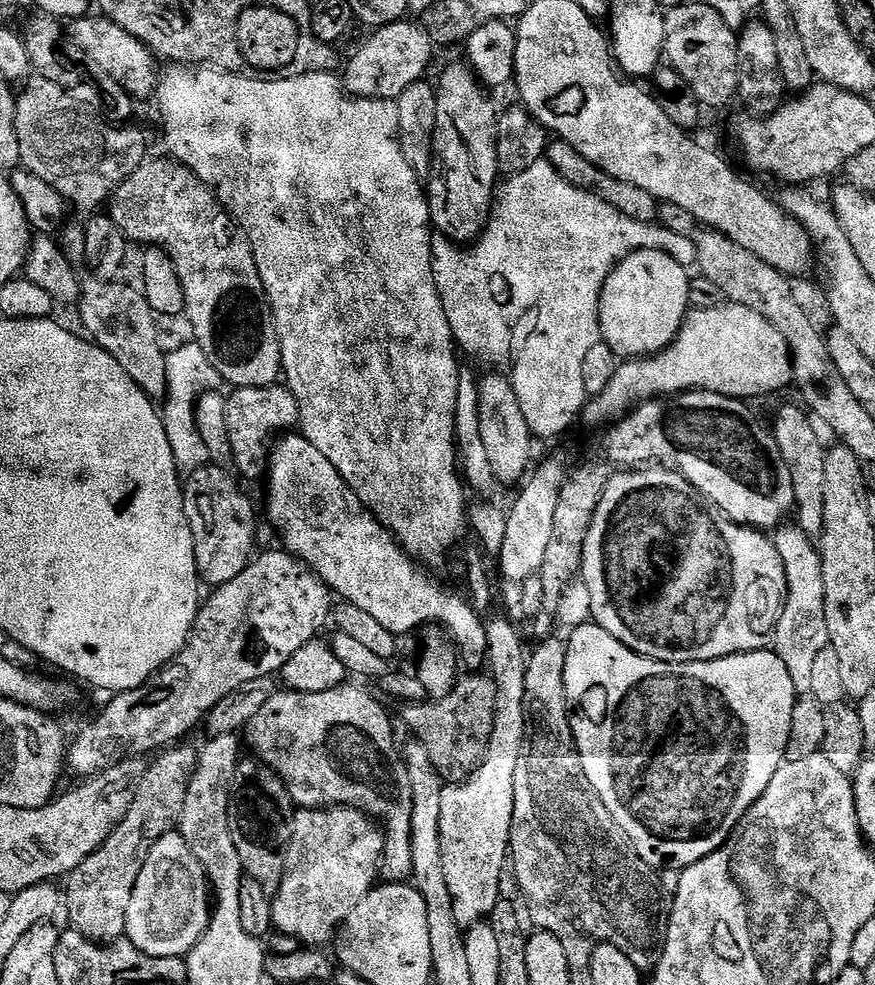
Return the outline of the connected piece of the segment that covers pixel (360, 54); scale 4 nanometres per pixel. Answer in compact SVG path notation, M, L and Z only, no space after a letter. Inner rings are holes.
M402 19L397 24L391 24L385 28L377 28L369 35L372 37L353 54L352 61L348 64L348 69L342 72L342 83L347 95L362 100L395 101L402 94L402 90L406 90L406 86L425 79L426 73L424 71L432 64L434 45L423 23L408 23L407 19Z

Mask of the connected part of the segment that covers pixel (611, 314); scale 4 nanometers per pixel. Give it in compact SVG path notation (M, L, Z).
M663 248L638 250L630 254L606 278L604 289L600 295L600 338L603 343L614 350L617 358L643 358L653 356L655 352L668 348L674 342L682 322L690 311L688 304L689 269L683 268Z

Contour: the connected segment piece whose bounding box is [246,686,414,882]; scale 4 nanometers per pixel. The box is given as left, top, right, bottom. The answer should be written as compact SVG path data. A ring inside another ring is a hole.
M341 686L329 692L319 692L318 694L306 694L305 692L294 692L291 690L280 690L269 698L266 706L250 718L246 729L246 744L253 748L255 755L268 764L282 778L286 790L290 794L293 805L297 809L305 808L357 808L365 816L372 817L377 821L384 834L384 857L380 860L380 876L388 882L404 882L411 877L414 866L414 850L412 849L412 815L414 814L414 802L412 801L412 791L410 790L410 774L404 765L404 757L401 749L396 748L396 736L392 733L392 724L388 721L388 716L384 713L384 708L368 692L363 692L360 688L348 688Z

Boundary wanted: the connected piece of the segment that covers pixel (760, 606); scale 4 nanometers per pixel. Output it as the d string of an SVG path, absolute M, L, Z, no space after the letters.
M641 466L635 470L620 470L617 473L617 476L615 473L609 479L606 494L602 494L598 510L594 510L580 567L580 576L586 582L586 590L590 590L590 610L594 623L640 656L649 656L652 660L661 660L667 664L706 662L723 656L736 656L740 652L759 652L767 649L775 637L780 612L784 608L784 600L788 597L786 570L773 537L763 531L749 528L746 524L736 524L729 520L724 513L707 503L697 488L690 486L690 482L686 482L686 478L682 478L682 474L678 474L673 468Z

